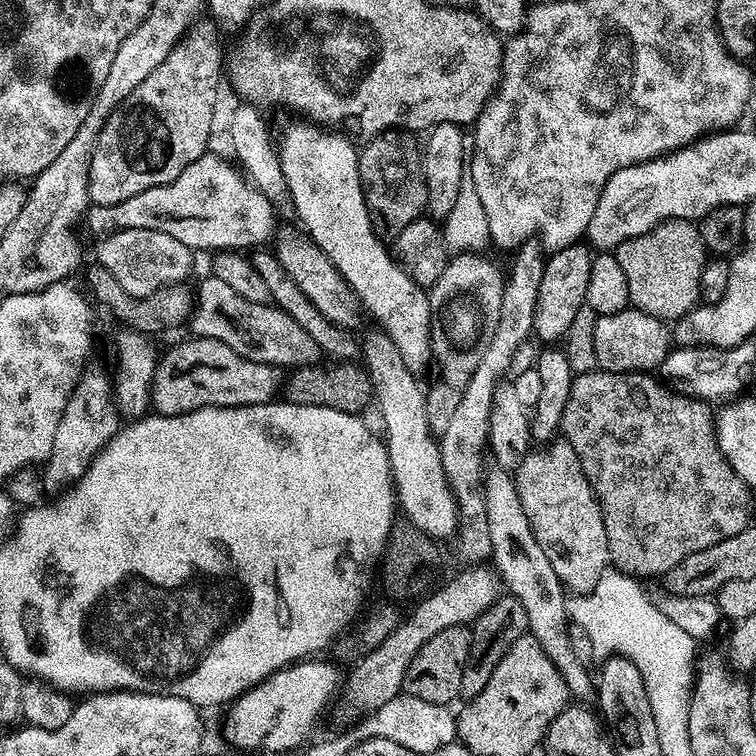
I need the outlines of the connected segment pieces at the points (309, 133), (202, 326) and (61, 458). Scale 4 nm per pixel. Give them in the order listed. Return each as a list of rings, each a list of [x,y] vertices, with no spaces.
[[[316,122],[308,123],[312,124],[290,125],[285,130],[284,137],[278,140],[282,173],[288,183],[290,201],[292,200],[293,206],[296,207],[296,216],[308,231],[307,239],[313,240],[328,255],[330,262],[334,262],[342,278],[346,278],[346,282],[359,297],[363,309],[380,322],[379,329],[392,339],[394,346],[398,346],[402,362],[406,362],[410,371],[419,373],[420,368],[429,367],[432,355],[432,312],[428,301],[429,293],[412,279],[390,251],[389,245],[387,248],[376,233],[377,225],[364,197],[364,179],[360,176],[360,153],[357,145],[352,145],[353,141],[343,131],[333,130]]]
[[[211,274],[205,276],[205,280],[194,288],[190,315],[192,336],[217,340],[230,346],[230,350],[242,354],[242,358],[263,364],[298,366],[313,359],[314,345],[310,334],[306,334],[306,330],[302,330],[302,326],[298,326],[290,314],[273,303],[246,302],[246,298],[242,298],[242,294],[236,293],[231,286],[226,286],[222,278]]]
[[[81,376],[68,399],[62,422],[58,422],[58,431],[54,434],[54,450],[50,450],[47,460],[42,465],[43,491],[52,498],[67,493],[84,477],[96,456],[107,447],[121,427],[122,416],[114,399],[113,381],[109,377],[107,380],[104,376]]]

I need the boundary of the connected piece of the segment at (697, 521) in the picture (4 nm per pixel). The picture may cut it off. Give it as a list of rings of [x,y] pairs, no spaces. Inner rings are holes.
[[[581,372],[573,379],[570,398],[566,400],[566,410],[562,412],[560,432],[563,439],[574,446],[574,451],[582,462],[582,468],[600,502],[600,509],[606,522],[606,538],[608,539],[608,554],[611,563],[619,571],[627,572],[630,576],[663,577],[670,566],[682,562],[686,554],[694,554],[698,550],[706,550],[706,546],[714,546],[714,542],[722,542],[726,538],[734,538],[743,528],[749,527],[750,489],[735,470],[730,466],[728,457],[722,454],[716,437],[716,416],[709,405],[692,396],[682,396],[672,391],[655,375],[646,372]]]

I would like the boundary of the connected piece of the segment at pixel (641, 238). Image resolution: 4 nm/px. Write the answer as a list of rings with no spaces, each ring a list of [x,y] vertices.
[[[665,220],[654,230],[622,242],[614,250],[630,285],[631,307],[665,322],[675,322],[701,303],[702,270],[710,259],[699,227],[690,220]]]

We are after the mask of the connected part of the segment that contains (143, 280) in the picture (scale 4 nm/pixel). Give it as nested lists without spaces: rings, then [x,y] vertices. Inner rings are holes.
[[[120,230],[103,237],[97,244],[100,245],[96,248],[95,259],[114,274],[126,294],[154,294],[154,290],[167,284],[187,281],[192,272],[193,249],[178,242],[178,238],[170,238],[170,234],[162,234],[158,230]]]

